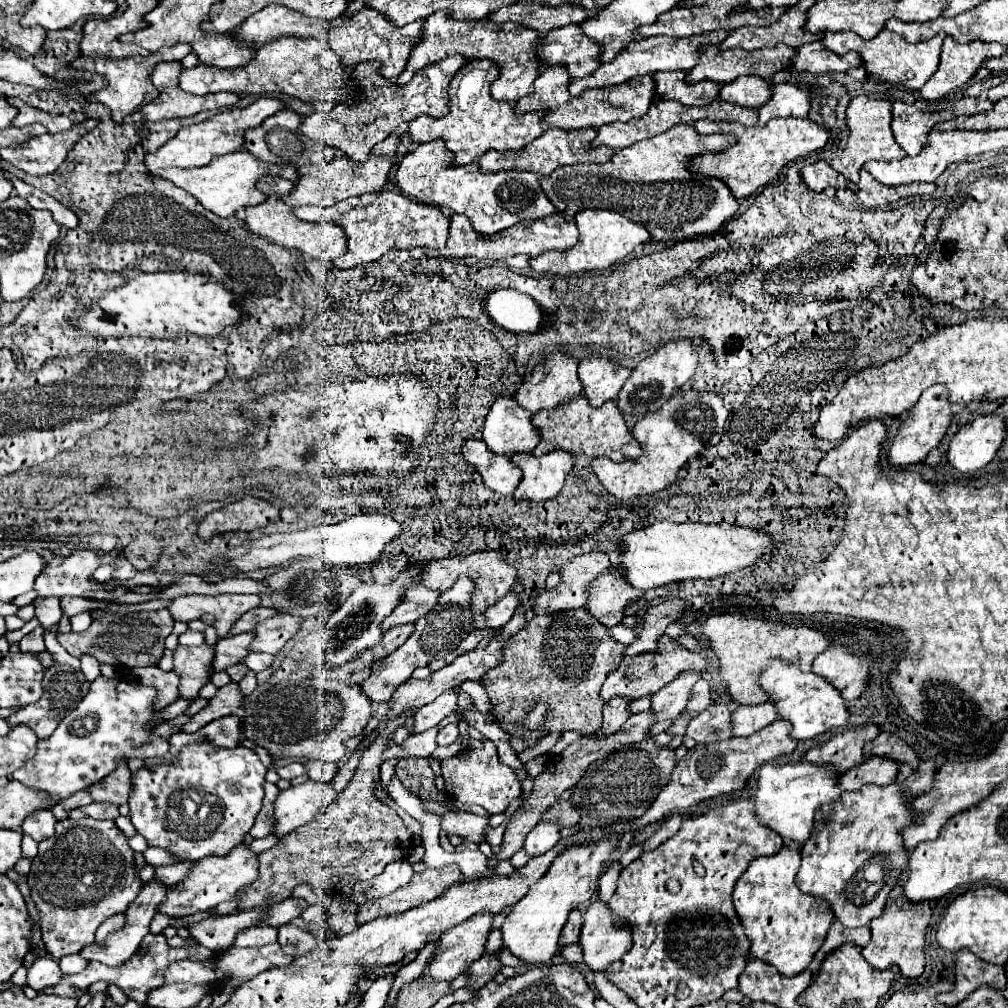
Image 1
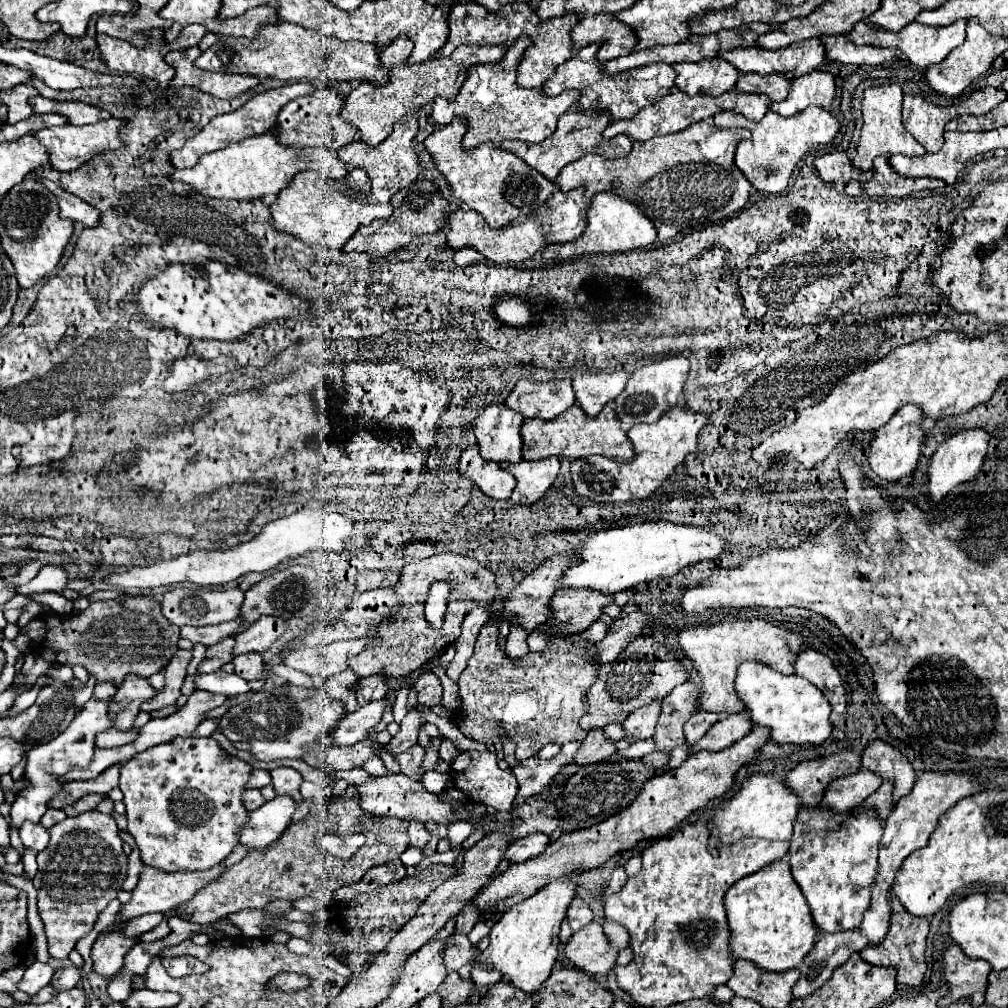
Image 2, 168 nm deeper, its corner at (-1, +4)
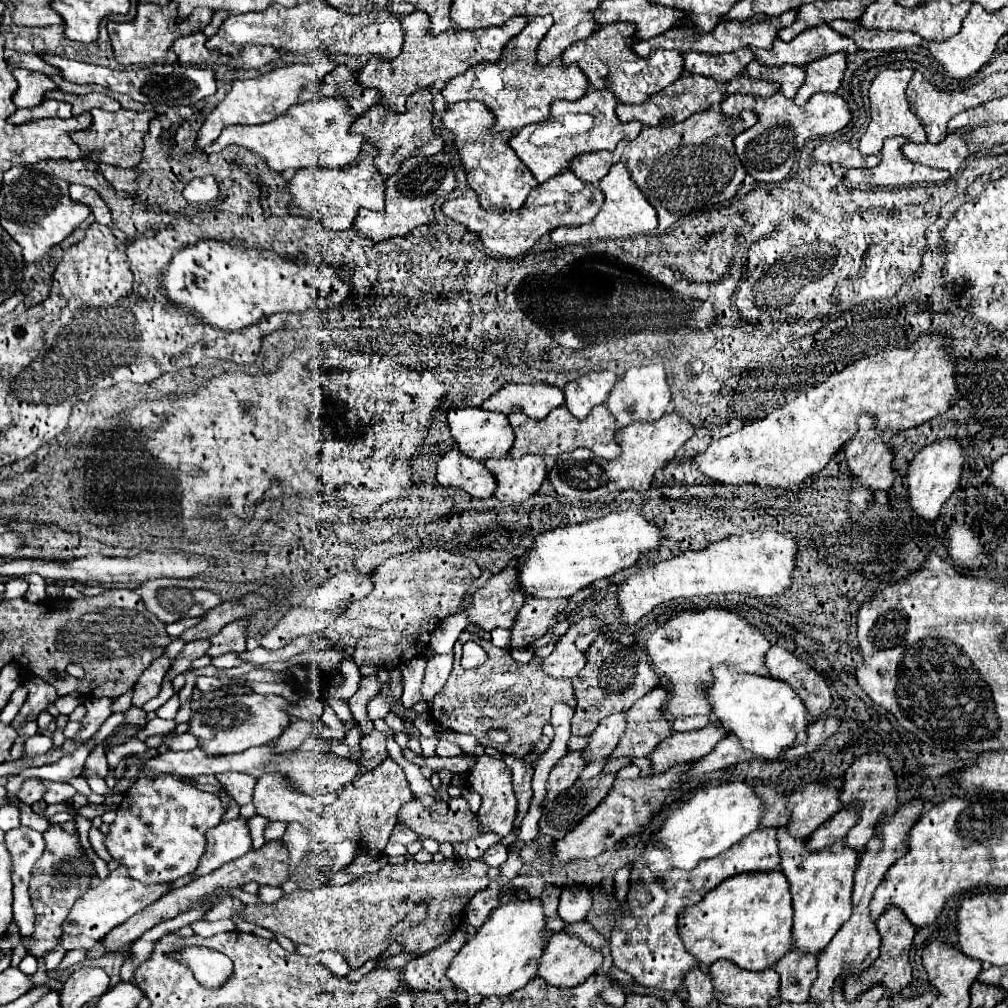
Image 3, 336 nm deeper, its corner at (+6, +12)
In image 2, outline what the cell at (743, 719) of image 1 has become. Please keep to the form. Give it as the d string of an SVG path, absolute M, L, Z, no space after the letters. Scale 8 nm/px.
M748 712L728 714L726 718L718 720L700 742L690 746L690 752L700 752L700 750L714 750L716 752L720 748L726 748L726 746L738 742L740 738L744 738L752 726L754 724L748 716Z

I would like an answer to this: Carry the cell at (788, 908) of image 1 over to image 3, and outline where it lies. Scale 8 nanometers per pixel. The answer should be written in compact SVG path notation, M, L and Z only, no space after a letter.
M781 872L737 874L703 896L701 902L687 906L679 916L679 934L701 968L717 960L731 960L745 970L771 968L777 958L791 950L793 908L789 882Z

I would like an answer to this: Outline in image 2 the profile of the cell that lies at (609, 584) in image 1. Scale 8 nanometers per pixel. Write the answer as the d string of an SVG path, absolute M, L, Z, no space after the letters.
M560 588L554 594L552 610L554 616L546 622L550 628L560 626L560 632L582 632L590 628L604 612L604 606L612 604L612 594L604 594L600 590L580 588L580 590L564 590Z

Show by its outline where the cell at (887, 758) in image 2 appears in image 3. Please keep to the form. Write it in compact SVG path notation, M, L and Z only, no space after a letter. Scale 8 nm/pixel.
M865 754L853 762L853 766L845 774L845 784L841 792L841 808L853 808L861 806L859 822L847 832L845 836L845 846L857 852L857 858L865 852L867 842L875 836L873 832L877 830L877 824L881 822L883 814L895 814L897 810L897 784L895 784L895 774L889 766L887 756L883 754Z

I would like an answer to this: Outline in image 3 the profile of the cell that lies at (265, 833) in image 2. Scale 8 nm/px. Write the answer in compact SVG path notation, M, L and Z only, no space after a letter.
M243 820L221 822L207 834L205 854L201 856L199 866L195 868L193 876L205 876L215 872L219 866L247 854L251 850L251 834L249 826Z

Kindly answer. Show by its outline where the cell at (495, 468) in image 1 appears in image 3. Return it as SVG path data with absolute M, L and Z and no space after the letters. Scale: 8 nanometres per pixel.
M457 448L449 450L437 462L437 482L441 486L455 486L473 498L491 498L493 496L493 474L489 474L483 462L473 462L465 458Z

